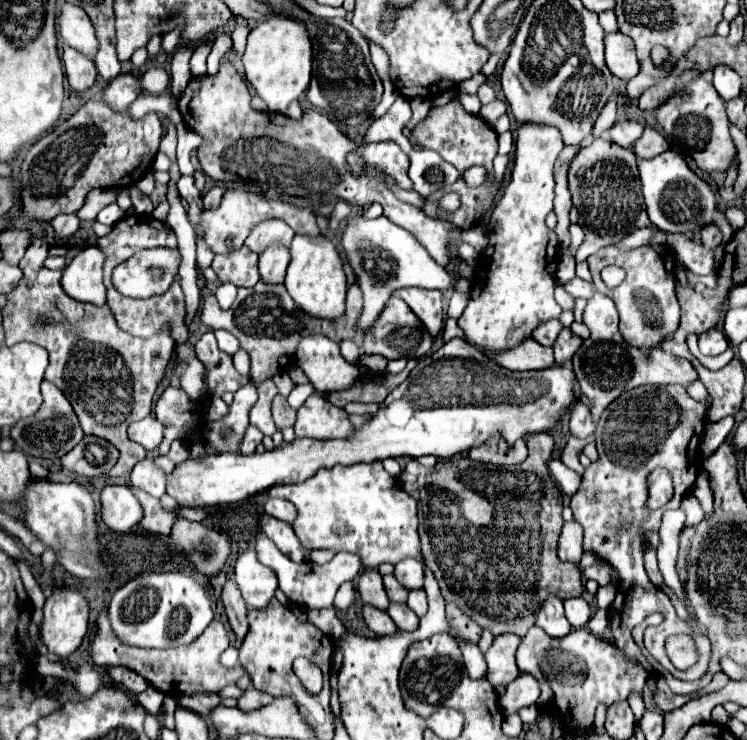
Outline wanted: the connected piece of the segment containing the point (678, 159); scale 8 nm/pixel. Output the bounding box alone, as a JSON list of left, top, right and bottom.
[638,150,730,234]

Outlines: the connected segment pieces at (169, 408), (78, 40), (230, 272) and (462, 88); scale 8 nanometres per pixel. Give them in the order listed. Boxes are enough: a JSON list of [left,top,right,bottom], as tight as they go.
[[156,388,200,454],[60,4,98,56],[212,246,260,286],[458,72,486,94]]

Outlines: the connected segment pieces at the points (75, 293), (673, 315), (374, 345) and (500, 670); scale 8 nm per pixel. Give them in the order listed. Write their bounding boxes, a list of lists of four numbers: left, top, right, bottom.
[[62,248,106,306],[588,246,680,356],[362,298,432,360],[486,634,520,686]]

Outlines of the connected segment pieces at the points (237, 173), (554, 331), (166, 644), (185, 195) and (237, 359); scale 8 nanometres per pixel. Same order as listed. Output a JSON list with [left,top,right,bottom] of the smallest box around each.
[[178,62,452,266],[532,320,564,346],[108,570,212,648],[178,176,204,224],[234,350,250,376]]

